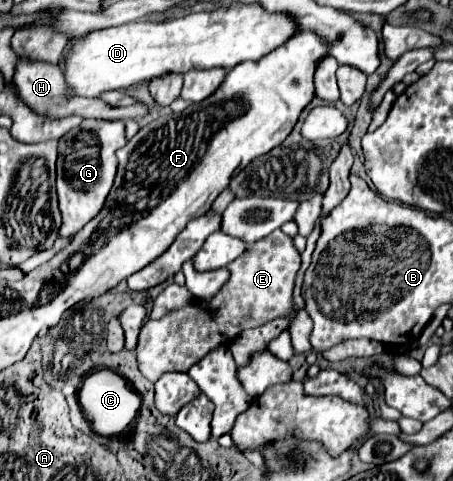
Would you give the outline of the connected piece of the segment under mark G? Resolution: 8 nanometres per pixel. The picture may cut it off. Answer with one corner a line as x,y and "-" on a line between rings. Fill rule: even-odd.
83,119
83,123
59,139
59,157
57,157
57,195
59,195
59,209
63,213
61,237
73,237
87,221
91,221
107,193
111,191
115,171
117,171
117,157
115,151
127,143
125,139
125,121
103,121
103,119

